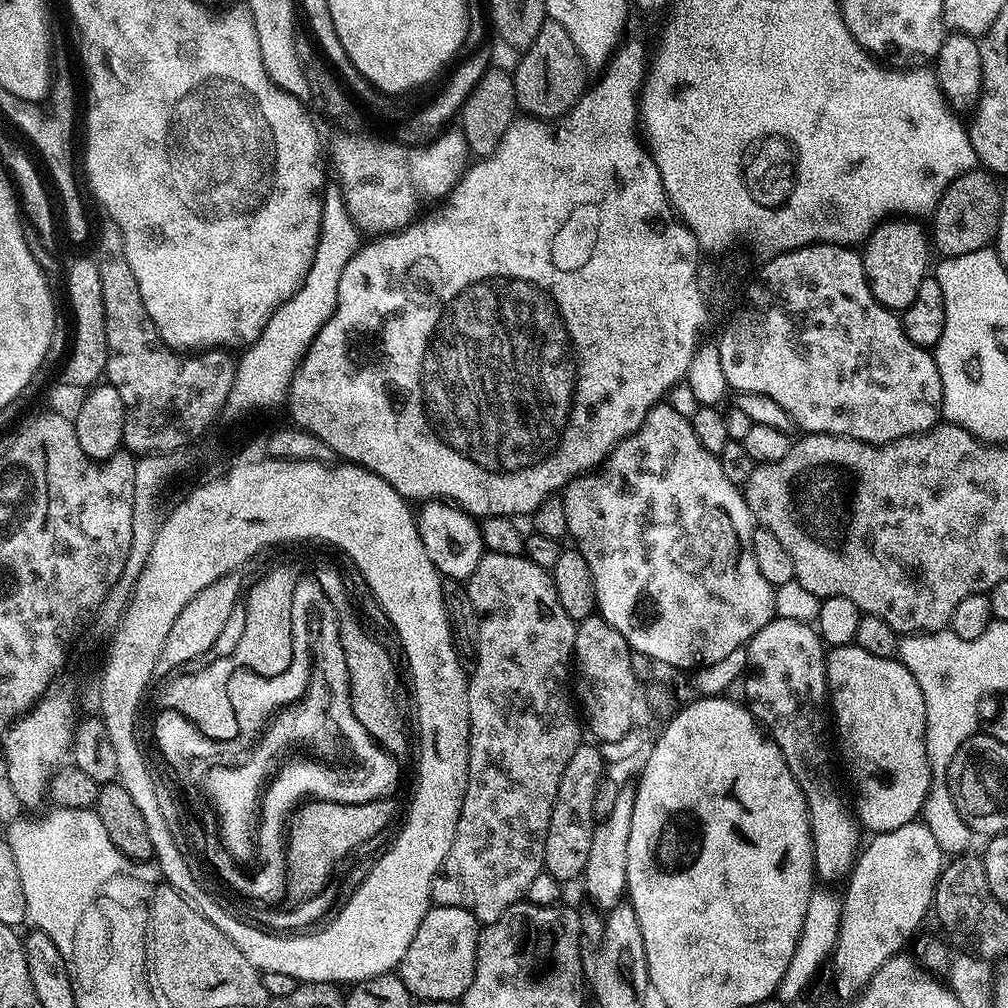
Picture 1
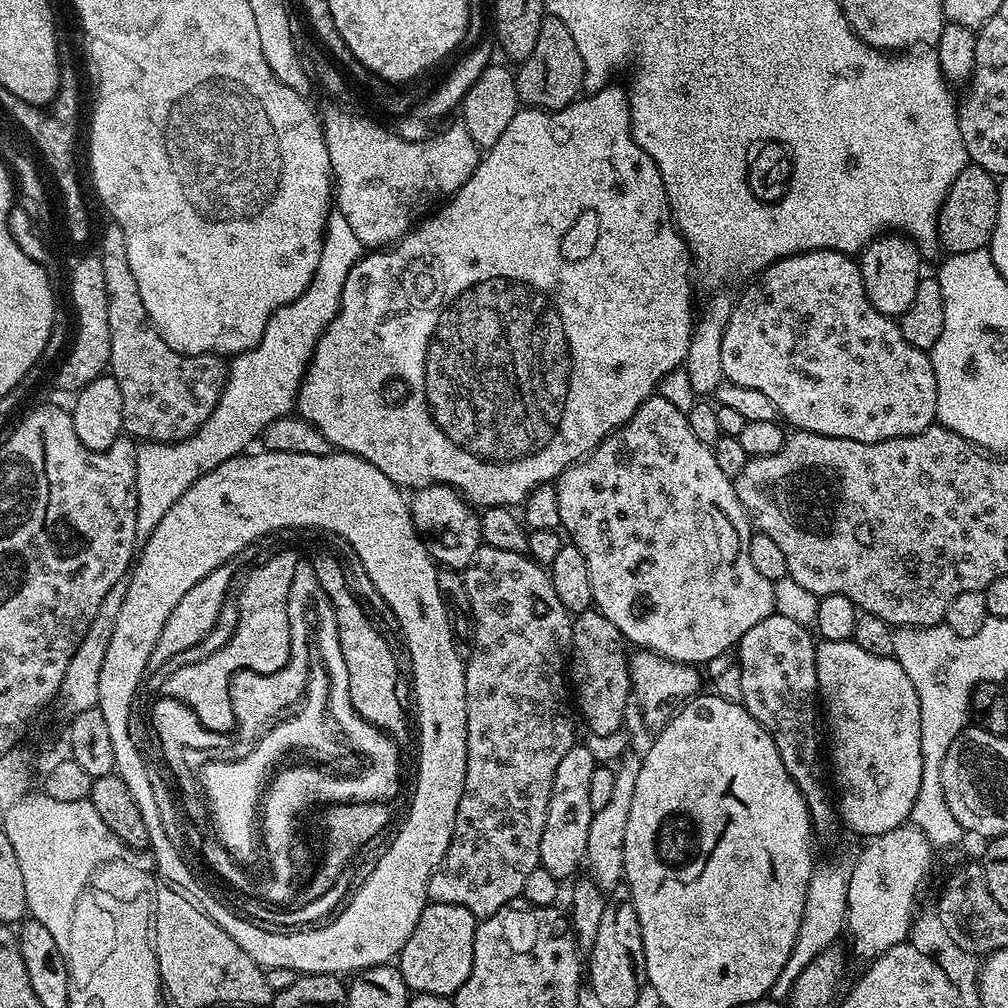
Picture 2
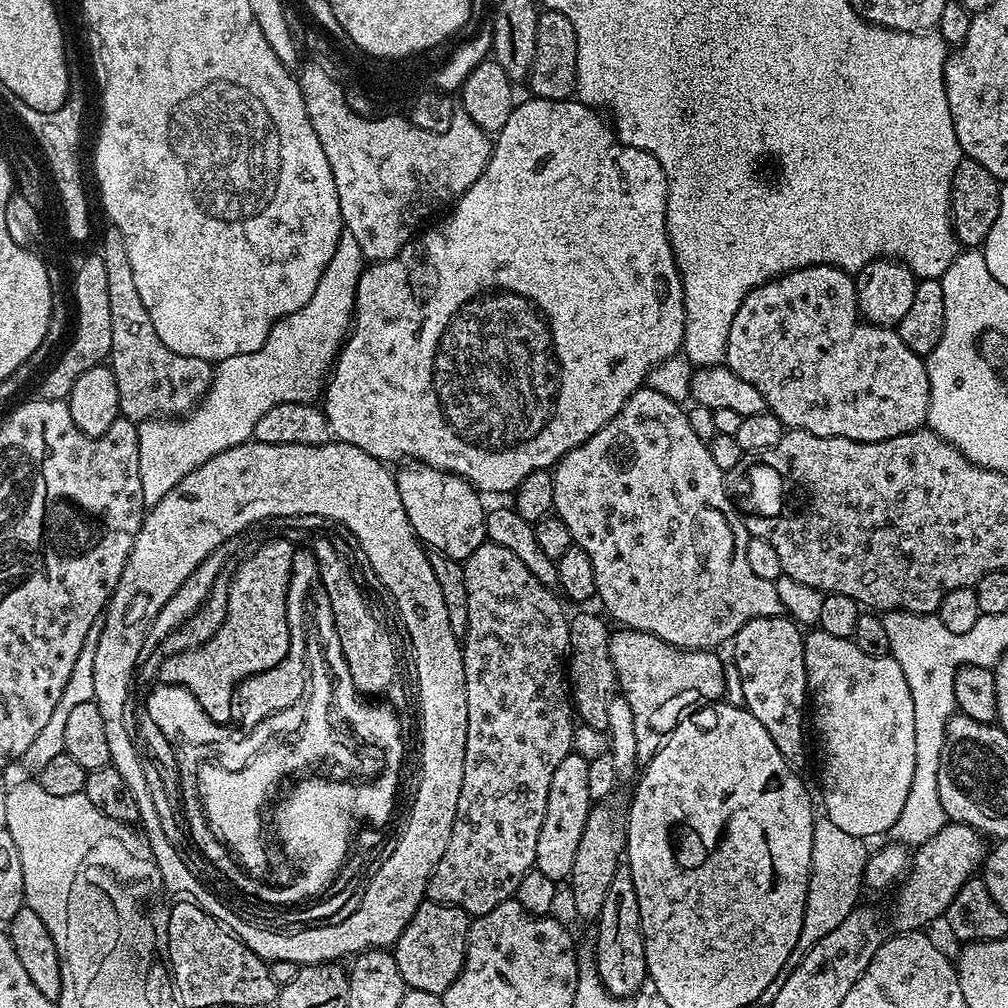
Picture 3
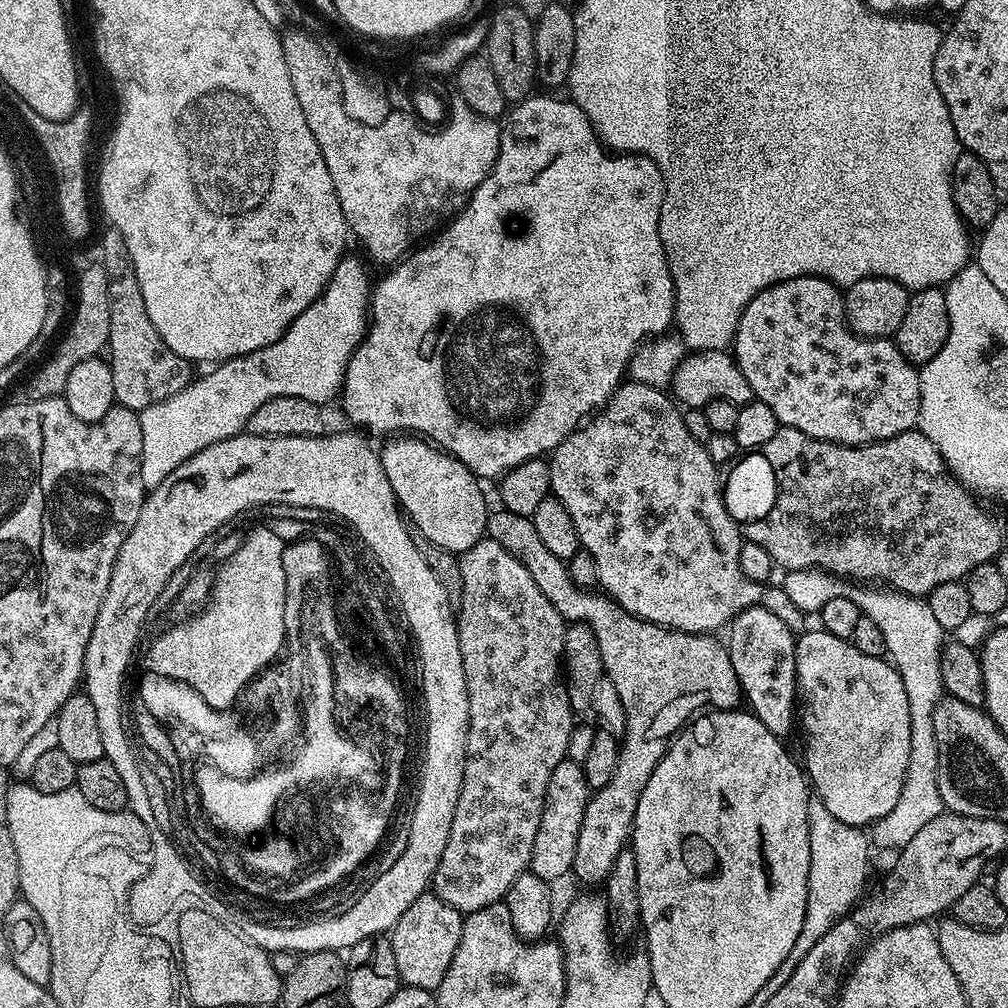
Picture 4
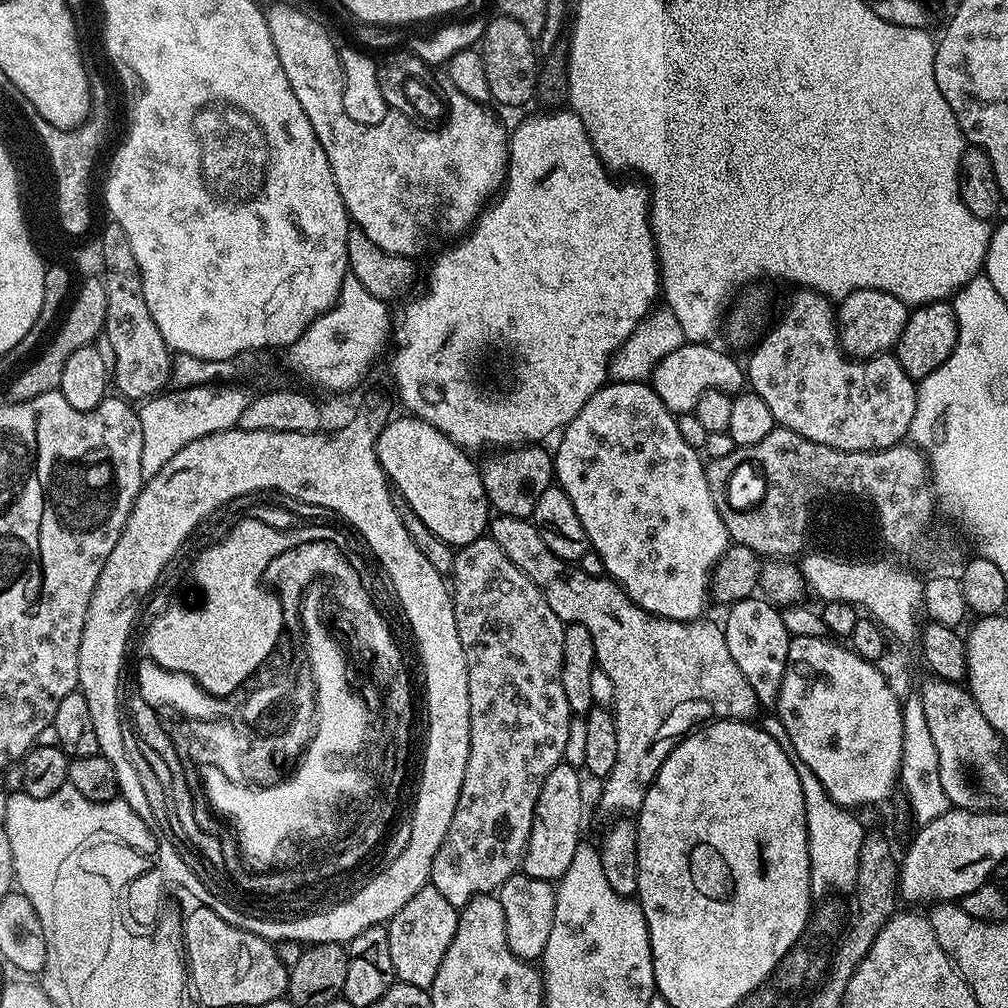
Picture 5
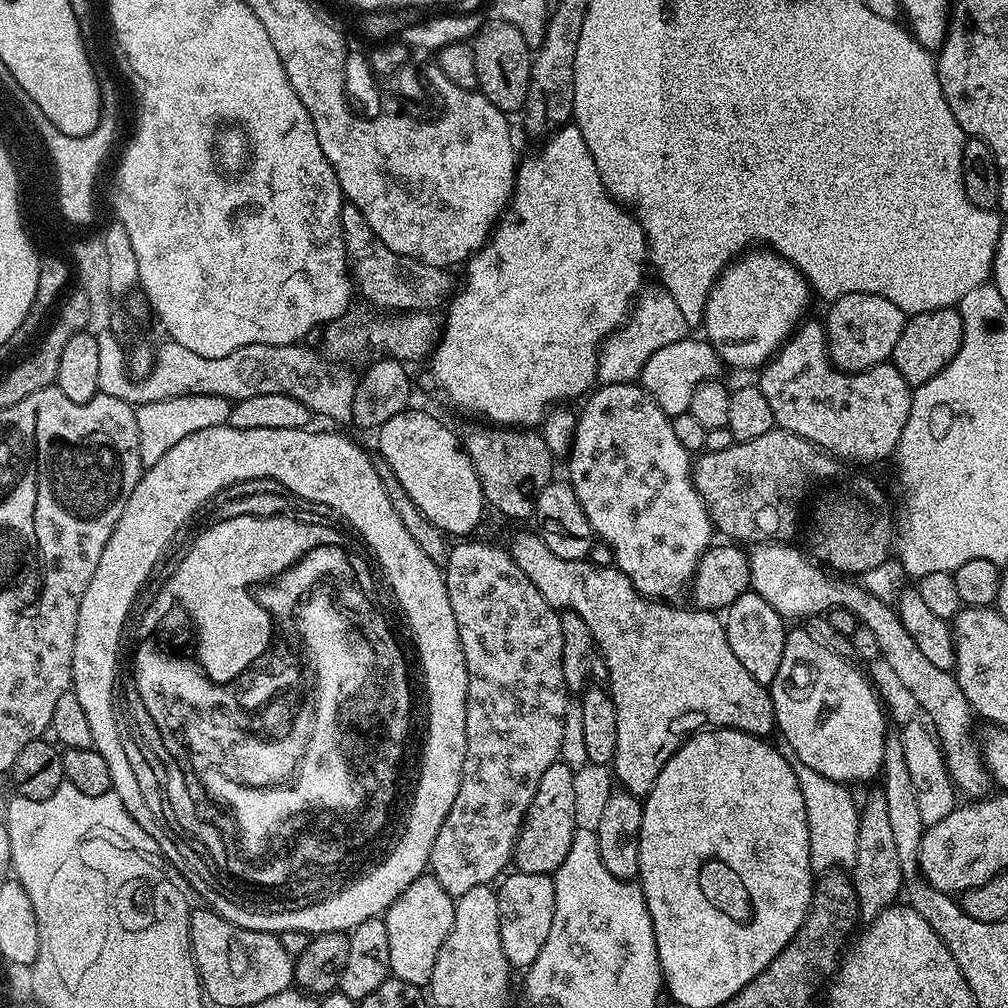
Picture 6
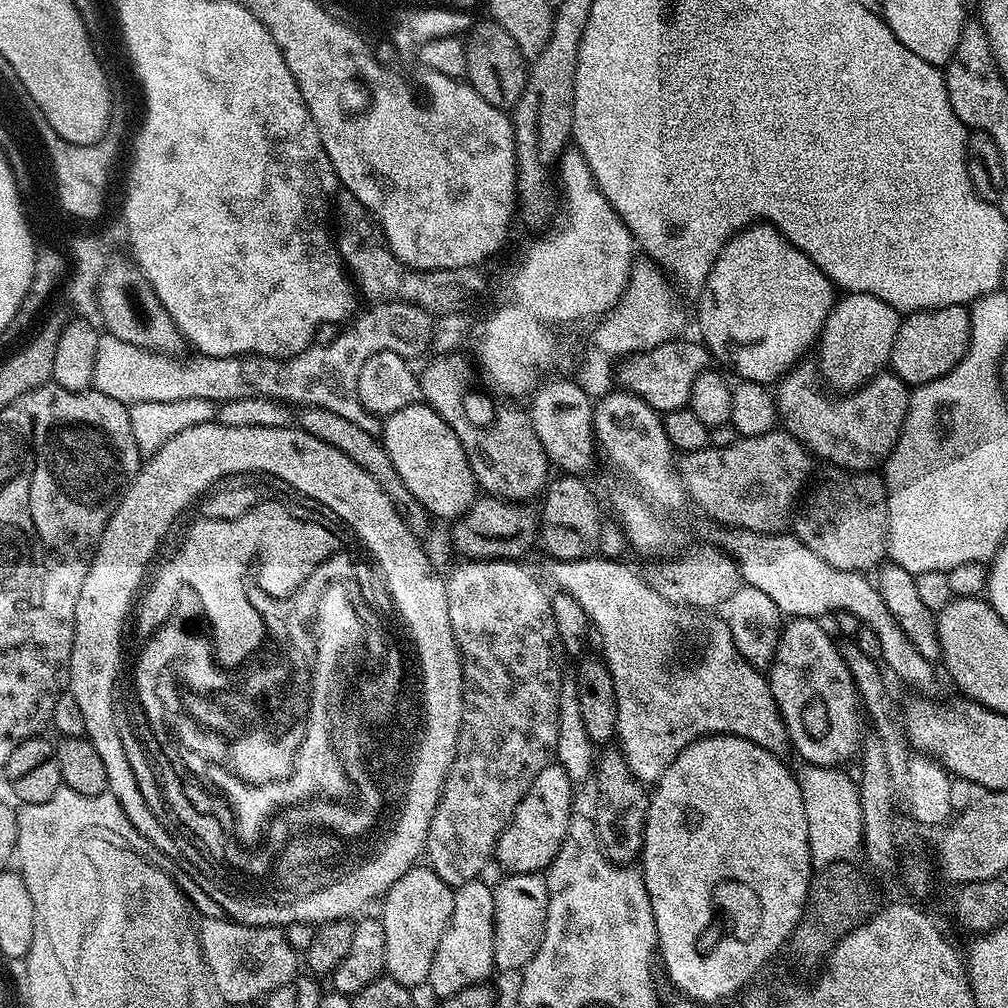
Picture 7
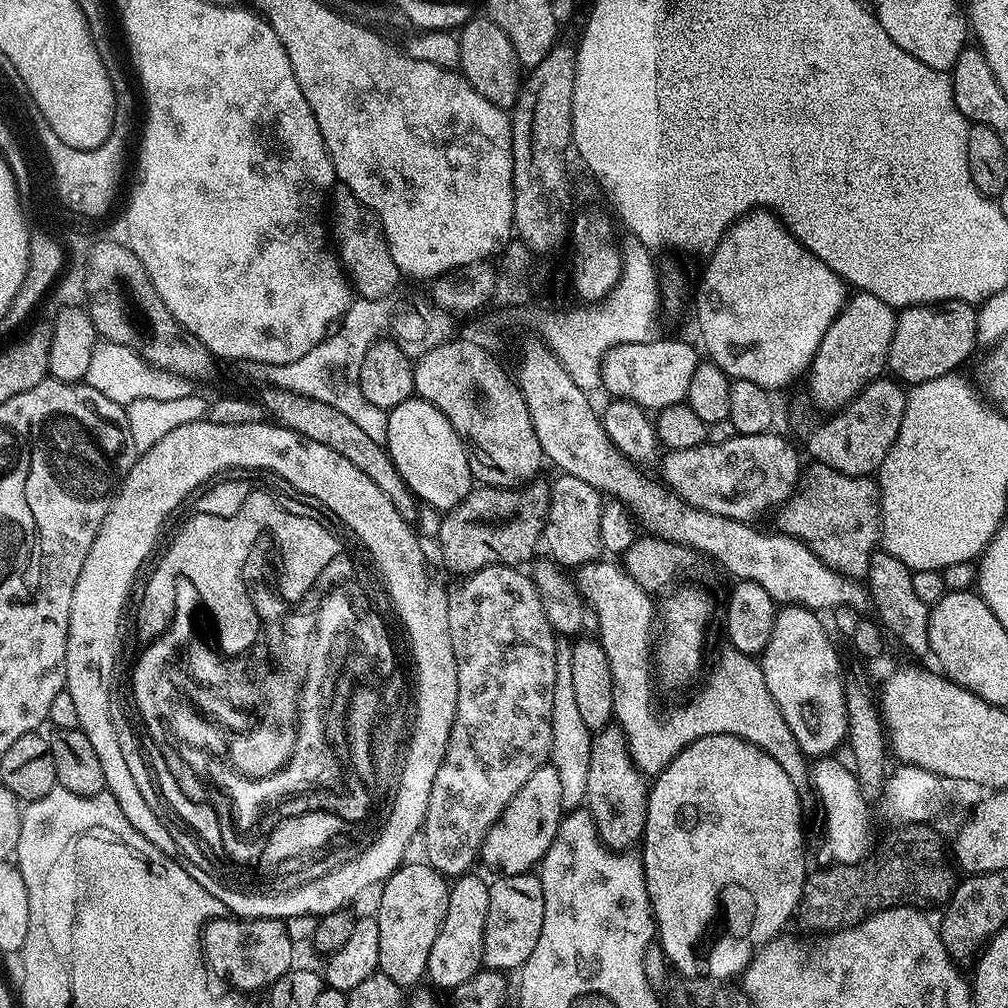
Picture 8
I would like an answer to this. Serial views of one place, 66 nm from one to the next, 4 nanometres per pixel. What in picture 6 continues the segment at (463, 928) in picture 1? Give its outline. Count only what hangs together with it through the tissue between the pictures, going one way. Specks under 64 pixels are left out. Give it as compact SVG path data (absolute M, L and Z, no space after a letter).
M432 875L419 876L384 913L382 919L386 926L386 938L390 941L390 973L395 979L426 986L434 974L434 961L450 926L454 926L455 899Z

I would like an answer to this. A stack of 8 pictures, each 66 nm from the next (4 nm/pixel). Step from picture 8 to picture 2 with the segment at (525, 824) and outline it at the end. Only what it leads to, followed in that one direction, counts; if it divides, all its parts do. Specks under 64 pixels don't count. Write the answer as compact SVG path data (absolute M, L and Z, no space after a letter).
M584 742L573 744L570 750L566 750L566 758L558 762L558 774L554 774L550 806L546 810L546 826L542 830L540 843L540 867L546 869L555 880L564 882L567 876L575 877L576 867L585 863L593 815L590 806L590 778L594 778L597 766L594 754L590 754Z

